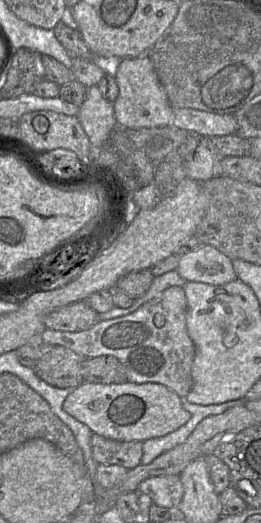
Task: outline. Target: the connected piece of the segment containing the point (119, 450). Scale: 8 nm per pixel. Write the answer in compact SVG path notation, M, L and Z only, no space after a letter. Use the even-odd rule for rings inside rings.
M93 433L91 449L97 465L119 465L132 470L141 464L143 441L115 441Z

